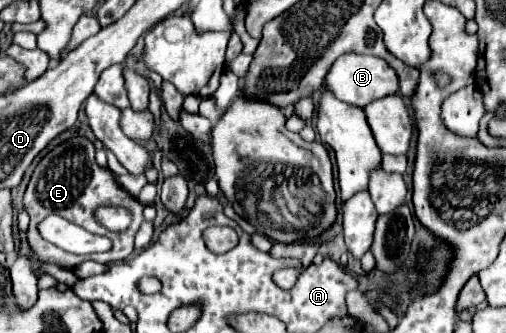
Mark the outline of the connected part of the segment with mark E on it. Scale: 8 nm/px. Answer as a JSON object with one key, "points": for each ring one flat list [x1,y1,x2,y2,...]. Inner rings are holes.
{"points":[[73,136,65,142,61,142,59,146,55,146,51,152,47,152,41,158,41,162,35,166,33,176,31,176,31,180,27,184,27,190,25,190,25,196,23,196,23,208,29,212,29,218,31,218,31,224,29,224,29,230,27,230,27,242,31,246,33,258,39,260,39,262,57,264,59,268,65,268,65,270,75,270,85,260,123,262,125,258,129,258,133,254,133,238,135,238,135,234,137,234,137,230,143,222,143,208,145,206,135,196,131,196,129,192,125,192,121,188,121,184,117,182,117,176,109,168,103,168,95,162,95,146,89,138],[99,204,117,204,117,206,123,206,123,208,131,210,133,212,133,222,131,222,129,230,117,234,117,232,109,232,103,226,99,226,93,220,93,210],[47,214,57,214,57,216,61,216,61,218,65,218,73,224,79,224,87,232,111,238,111,242,113,242,111,250,105,252,105,254,87,254,87,256,77,256,77,254,63,252,55,244,43,240,37,232,37,224]]}

